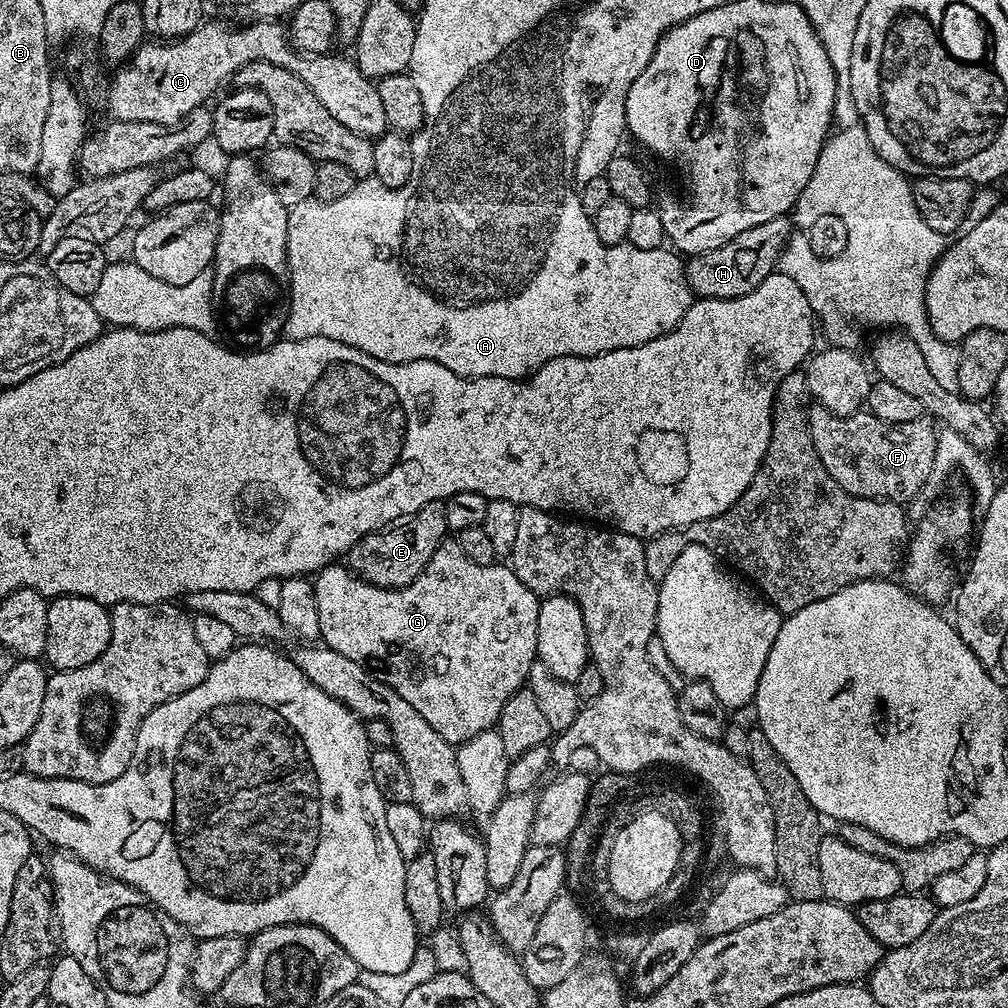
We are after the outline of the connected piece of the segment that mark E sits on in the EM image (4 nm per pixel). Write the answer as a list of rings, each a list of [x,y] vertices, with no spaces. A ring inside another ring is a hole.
[[[435,500],[403,522],[383,529],[379,535],[364,536],[346,553],[346,564],[361,581],[375,588],[404,588],[426,570],[426,562],[434,558],[434,550],[448,535],[444,501]]]

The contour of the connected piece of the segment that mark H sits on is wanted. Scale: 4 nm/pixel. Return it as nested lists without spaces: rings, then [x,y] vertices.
[[[788,216],[770,218],[770,222],[742,230],[742,234],[718,246],[718,250],[706,250],[691,257],[684,266],[689,288],[697,297],[706,300],[729,300],[750,294],[750,290],[754,290],[767,276],[777,271],[782,250],[794,231],[790,221]]]

